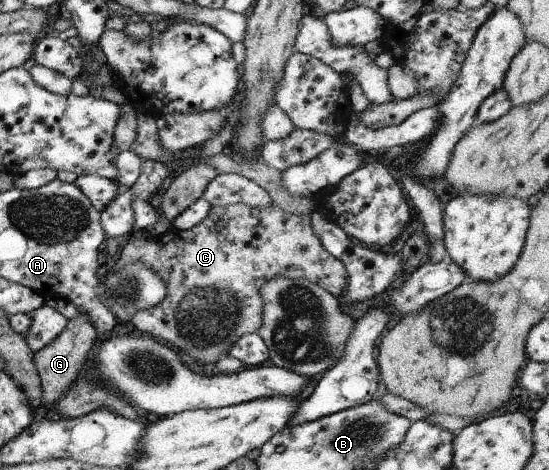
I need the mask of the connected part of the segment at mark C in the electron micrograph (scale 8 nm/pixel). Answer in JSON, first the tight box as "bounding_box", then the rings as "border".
{"bounding_box":[112,202,349,364],"border":[[[273,202],[267,208],[254,208],[242,203],[221,207],[215,205],[209,210],[209,216],[194,228],[171,228],[155,238],[135,235],[125,246],[121,256],[112,262],[112,269],[117,270],[133,262],[141,262],[143,266],[147,266],[147,270],[151,268],[151,272],[155,272],[159,280],[165,282],[167,290],[161,304],[133,314],[133,327],[155,336],[175,350],[183,350],[203,364],[218,363],[229,352],[229,346],[233,346],[241,336],[259,330],[263,318],[261,288],[271,278],[283,276],[306,279],[338,298],[341,290],[347,287],[349,277],[343,262],[323,247],[319,236],[313,231],[309,214],[289,214]]]}

